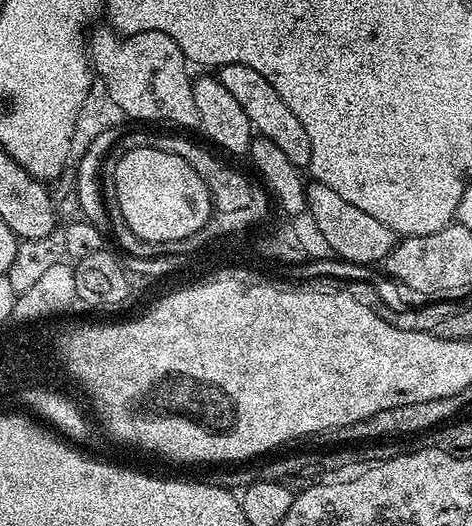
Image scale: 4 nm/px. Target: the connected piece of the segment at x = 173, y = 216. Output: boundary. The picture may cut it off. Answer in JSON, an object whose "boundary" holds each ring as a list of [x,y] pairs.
{"boundary":[[[145,149],[129,151],[117,164],[115,173],[116,196],[124,215],[124,223],[152,243],[184,239],[200,231],[212,214],[210,192],[180,155],[168,151]]]}

